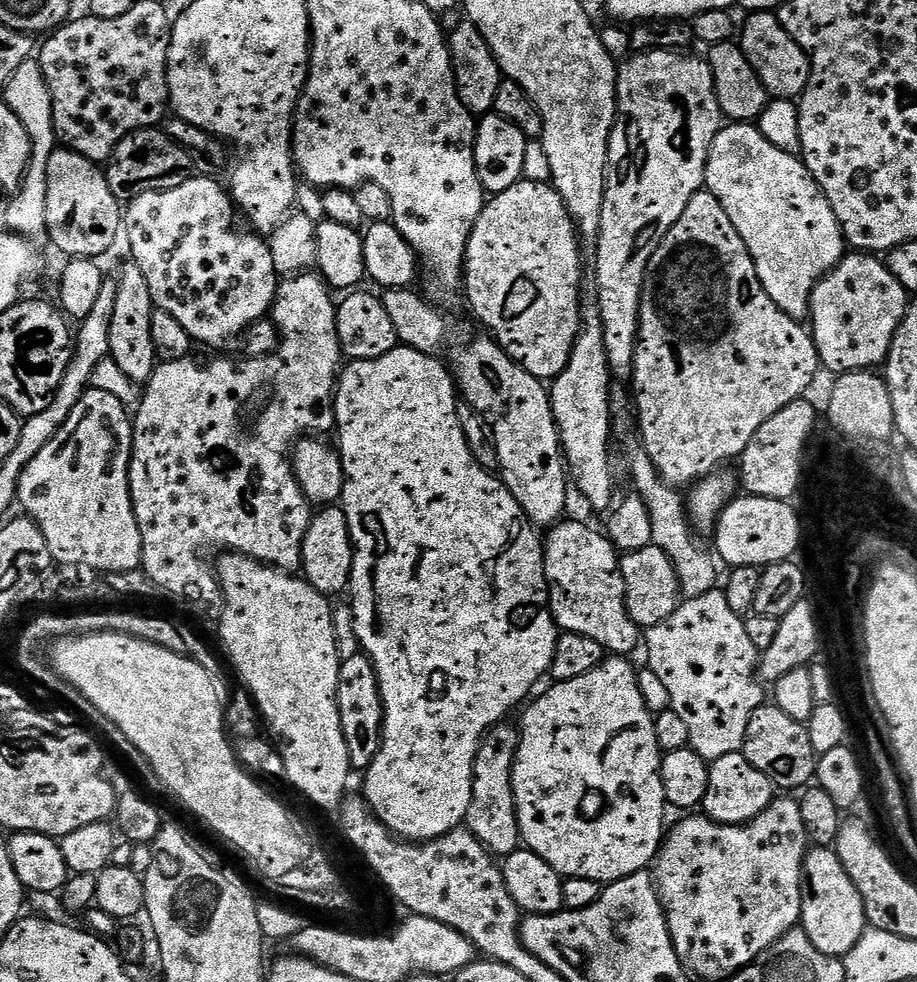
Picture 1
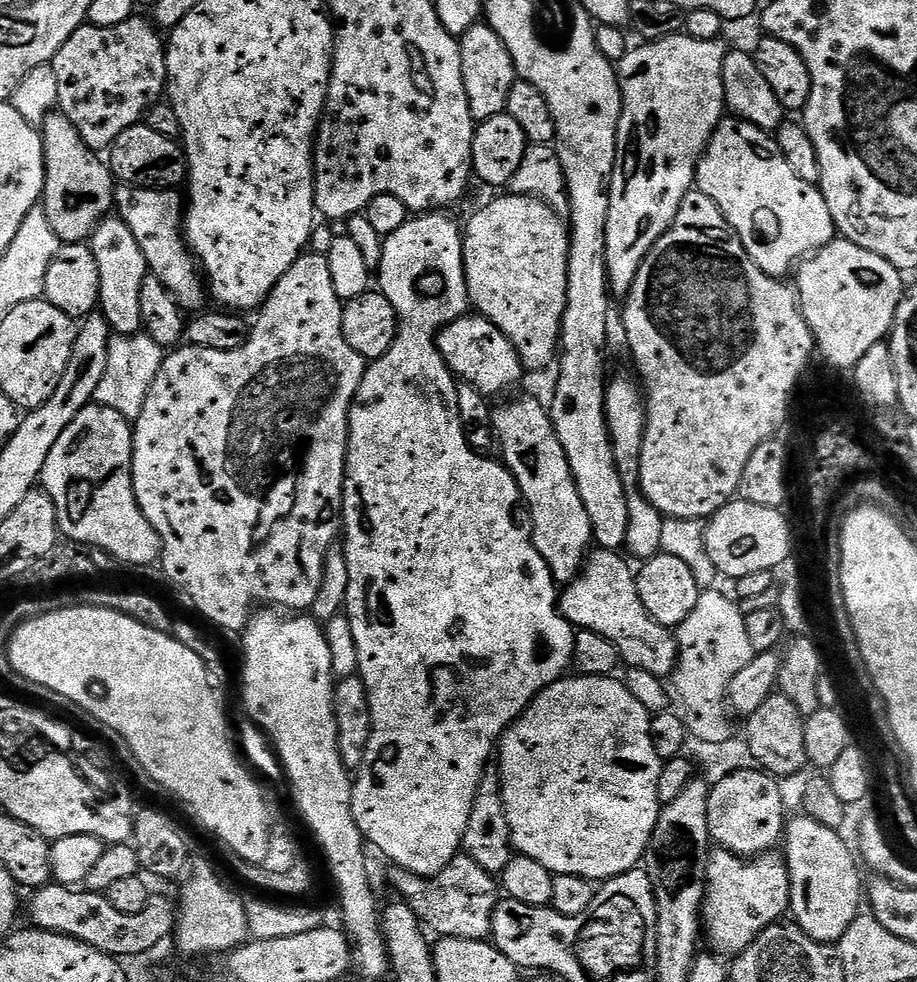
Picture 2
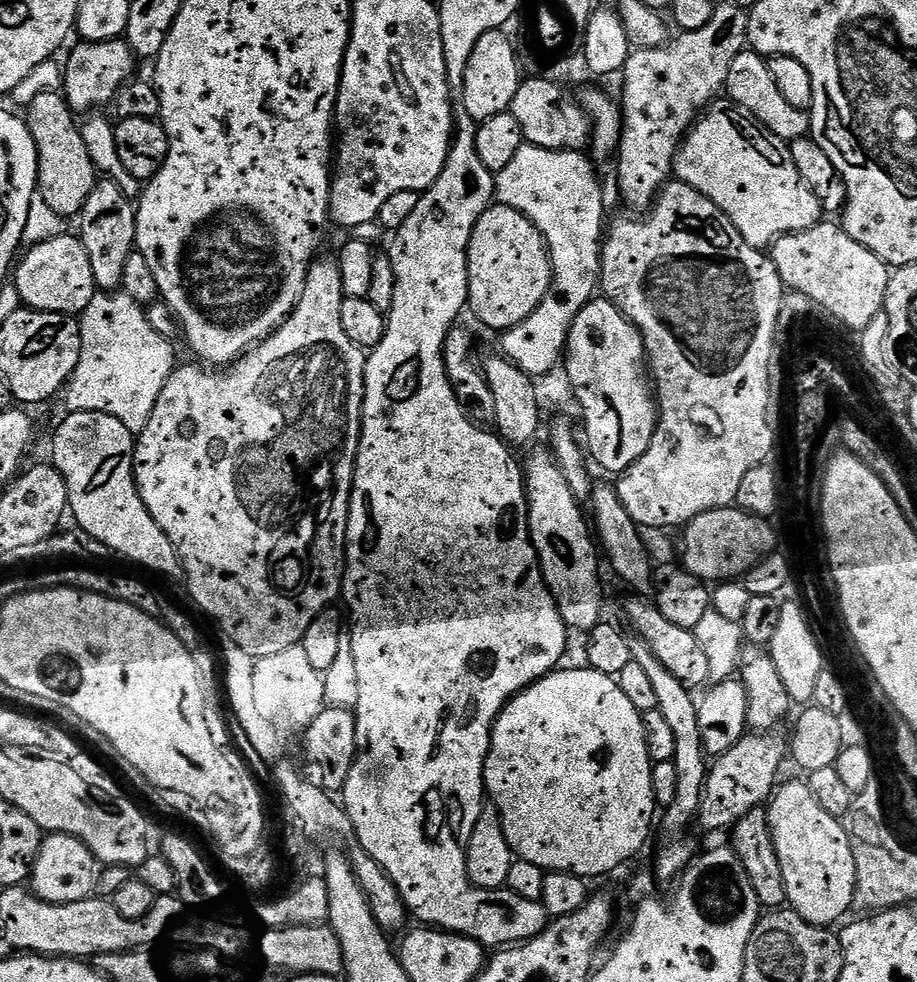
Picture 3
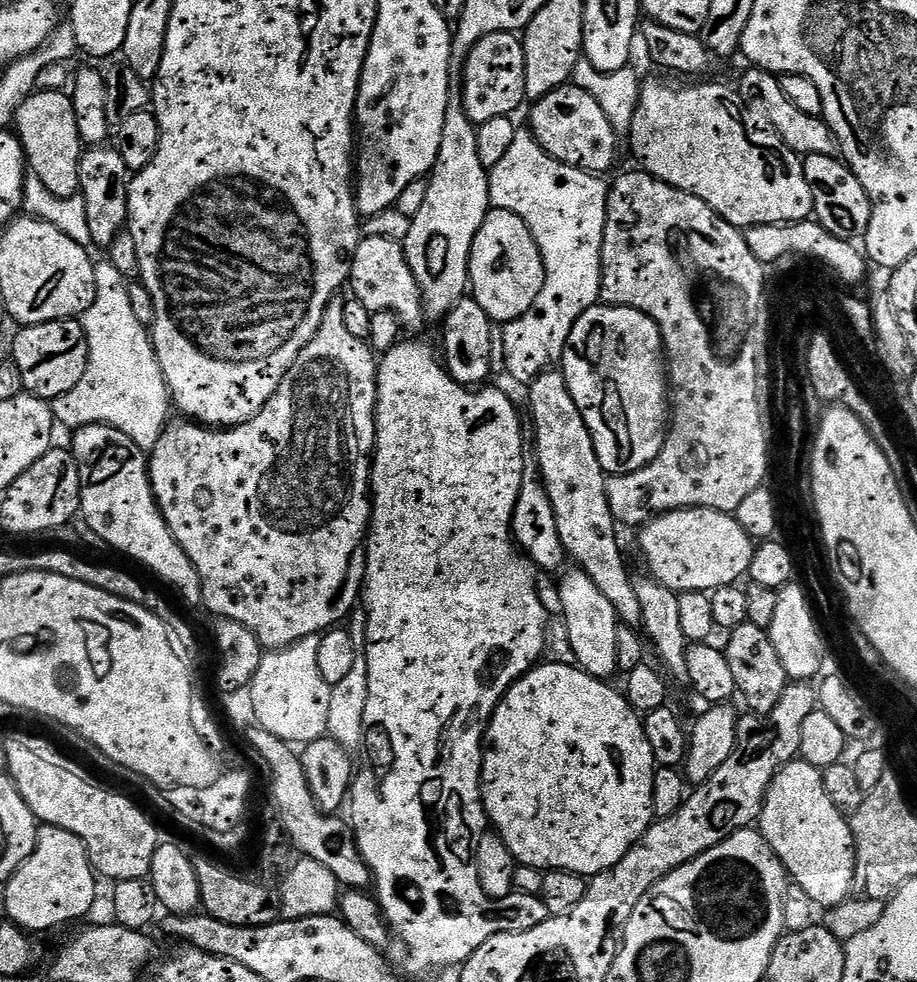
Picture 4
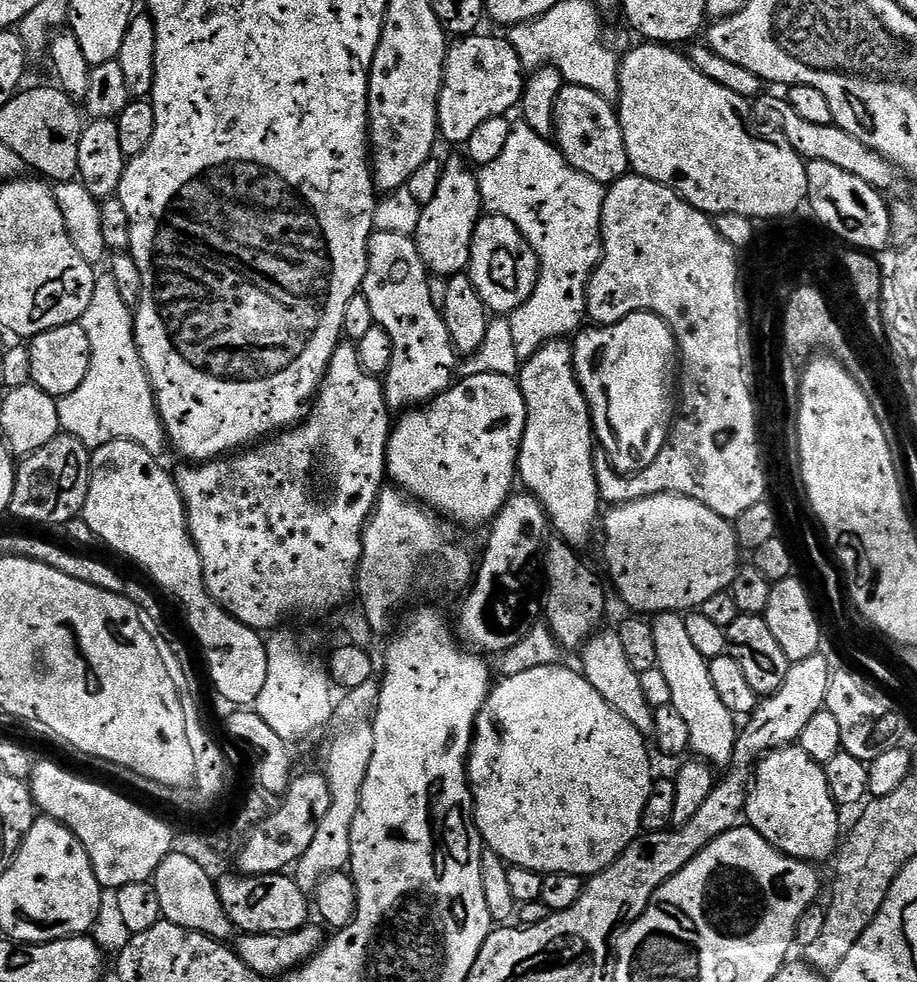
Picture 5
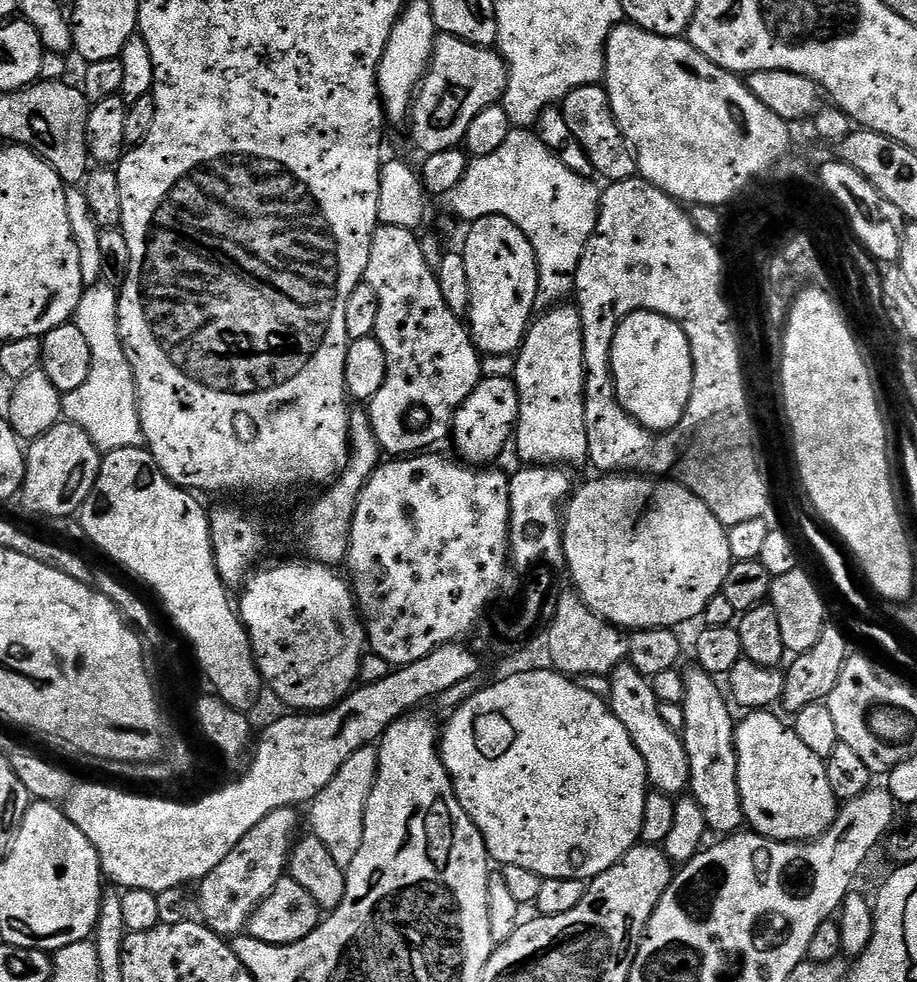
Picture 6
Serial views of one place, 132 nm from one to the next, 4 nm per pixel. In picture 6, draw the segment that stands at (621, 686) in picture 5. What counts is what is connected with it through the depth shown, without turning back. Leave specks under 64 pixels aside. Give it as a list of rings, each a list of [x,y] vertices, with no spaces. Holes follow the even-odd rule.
[[[623,662],[613,669],[608,681],[606,696],[612,713],[618,722],[622,722],[622,726],[626,726],[626,734],[630,734],[634,746],[638,746],[638,754],[642,754],[642,762],[646,762],[649,785],[657,792],[664,792],[673,798],[679,797],[688,788],[690,778],[686,746],[681,733],[666,726],[665,719],[661,717],[660,701],[654,694],[651,679],[634,670],[632,664]]]

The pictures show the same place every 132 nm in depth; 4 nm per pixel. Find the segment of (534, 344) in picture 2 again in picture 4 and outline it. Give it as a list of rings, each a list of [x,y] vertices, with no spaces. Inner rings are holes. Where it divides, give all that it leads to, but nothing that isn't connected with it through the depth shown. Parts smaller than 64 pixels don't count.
[[[501,208],[489,210],[472,243],[468,278],[471,299],[486,310],[489,318],[501,325],[517,320],[534,306],[534,298],[542,294],[544,263],[534,242],[534,234],[530,234],[526,222],[522,222],[518,214],[510,214],[510,210]]]

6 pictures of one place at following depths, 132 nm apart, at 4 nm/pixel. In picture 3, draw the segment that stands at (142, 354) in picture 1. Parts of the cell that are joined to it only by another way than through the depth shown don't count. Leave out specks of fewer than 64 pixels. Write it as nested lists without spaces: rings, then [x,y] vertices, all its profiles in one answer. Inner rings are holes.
[[[101,179],[94,186],[86,206],[78,217],[78,238],[90,258],[90,270],[94,270],[97,289],[115,292],[122,282],[122,270],[126,270],[126,258],[136,246],[136,204],[113,180]]]

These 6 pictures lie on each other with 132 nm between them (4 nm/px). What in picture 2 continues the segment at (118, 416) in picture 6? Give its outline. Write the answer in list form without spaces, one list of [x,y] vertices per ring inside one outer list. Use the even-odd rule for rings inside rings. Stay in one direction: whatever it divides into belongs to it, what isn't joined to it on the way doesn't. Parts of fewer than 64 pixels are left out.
[[[113,335],[108,342],[106,374],[102,374],[102,382],[98,382],[95,403],[110,410],[118,410],[118,414],[122,414],[129,422],[135,422],[138,414],[142,414],[146,394],[150,394],[150,386],[162,366],[165,355],[165,349],[160,348],[158,342],[146,335]]]

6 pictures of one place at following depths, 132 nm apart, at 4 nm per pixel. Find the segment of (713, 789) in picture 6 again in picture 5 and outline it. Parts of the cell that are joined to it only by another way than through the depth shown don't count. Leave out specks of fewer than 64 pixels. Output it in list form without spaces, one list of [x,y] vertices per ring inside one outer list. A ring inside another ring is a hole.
[[[657,612],[651,617],[654,630],[654,650],[658,654],[655,668],[662,670],[666,683],[670,685],[672,706],[682,714],[690,732],[689,746],[693,753],[697,752],[703,763],[716,770],[727,769],[732,762],[738,735],[738,720],[730,710],[726,710],[726,702],[714,690],[714,681],[710,679],[708,660],[692,645],[686,631],[684,616],[678,612]]]

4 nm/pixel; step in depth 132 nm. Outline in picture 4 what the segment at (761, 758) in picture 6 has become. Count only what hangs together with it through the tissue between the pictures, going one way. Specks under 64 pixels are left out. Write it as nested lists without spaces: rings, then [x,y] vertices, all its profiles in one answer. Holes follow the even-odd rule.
[[[799,758],[785,764],[772,780],[764,805],[760,811],[758,831],[772,848],[791,883],[797,884],[821,909],[835,908],[848,899],[852,884],[856,881],[856,847],[852,837],[851,823],[837,810],[834,802],[826,795],[826,786],[822,786],[821,769],[810,766]]]

